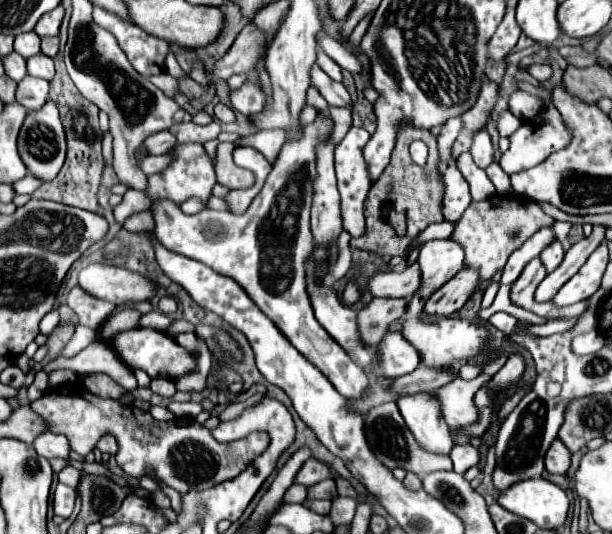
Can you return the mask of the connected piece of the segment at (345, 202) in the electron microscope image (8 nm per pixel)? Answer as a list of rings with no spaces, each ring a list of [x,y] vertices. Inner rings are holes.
[[[352,126],[348,130],[348,134],[344,136],[344,140],[336,146],[334,150],[334,160],[336,160],[336,176],[338,176],[338,190],[342,196],[342,220],[344,220],[344,228],[352,234],[352,236],[360,236],[364,234],[364,214],[362,214],[362,204],[364,198],[372,186],[368,172],[366,172],[366,162],[362,156],[362,148],[366,146],[370,134],[364,128],[356,128]]]

